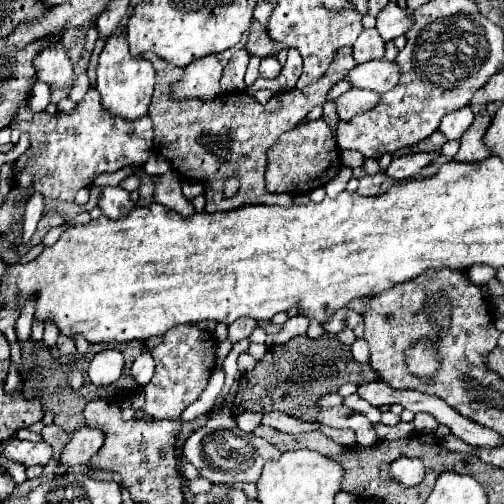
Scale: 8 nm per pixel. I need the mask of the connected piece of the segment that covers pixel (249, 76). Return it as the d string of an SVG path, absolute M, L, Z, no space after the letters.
M251 56L244 78L246 88L250 87L259 77L259 65L260 58L256 56Z

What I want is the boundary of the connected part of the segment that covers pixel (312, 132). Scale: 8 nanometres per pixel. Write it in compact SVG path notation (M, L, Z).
M324 119L310 121L284 133L280 137L280 143L274 143L274 147L270 147L268 169L266 169L266 189L270 193L290 193L290 195L310 193L312 189L326 185L334 177L324 173L330 173L330 171L336 173L338 169L340 169L338 145L334 141L330 127L326 125Z

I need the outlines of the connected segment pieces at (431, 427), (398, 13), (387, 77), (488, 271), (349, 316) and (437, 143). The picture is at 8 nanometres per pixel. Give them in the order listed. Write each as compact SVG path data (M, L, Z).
M424 412L416 413L413 423L417 431L426 434L434 433L439 425L432 415Z
M388 3L378 15L376 15L376 31L384 41L392 41L406 33L408 25L412 25L412 19L408 11L400 9L396 3Z
M380 59L380 61L368 61L356 65L354 69L350 69L350 73L344 79L350 81L352 87L384 93L396 85L398 77L400 75L396 71L396 63Z
M474 265L474 267L468 269L468 279L474 285L484 285L490 279L494 279L494 275L496 275L496 269L486 267L486 265Z
M348 311L348 313L346 313L346 325L348 325L350 329L354 329L354 333L356 333L358 337L364 335L364 317L362 317L360 313Z
M434 131L432 135L428 135L424 141L412 145L412 147L404 147L404 149L398 149L394 153L394 157L402 157L402 155L408 155L408 153L438 153L440 147L446 143L444 135L440 131Z

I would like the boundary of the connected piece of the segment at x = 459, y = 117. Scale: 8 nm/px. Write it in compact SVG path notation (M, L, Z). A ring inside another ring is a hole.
M462 107L462 109L452 111L452 113L442 117L440 131L446 135L446 139L456 139L458 141L468 131L472 119L474 119L472 109L470 107Z

